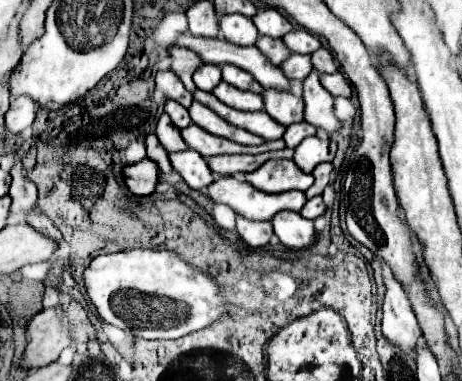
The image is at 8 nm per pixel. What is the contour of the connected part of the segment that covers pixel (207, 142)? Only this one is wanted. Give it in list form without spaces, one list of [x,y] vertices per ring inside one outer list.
[[[189,125],[181,131],[185,143],[195,149],[197,153],[201,153],[205,159],[207,157],[213,157],[213,155],[231,155],[231,153],[263,153],[263,151],[273,151],[273,149],[283,149],[285,143],[283,139],[277,139],[277,141],[265,141],[257,147],[249,147],[249,145],[239,145],[235,141],[229,141],[229,139],[223,139],[223,137],[217,137],[217,135],[211,135],[209,131],[197,127],[197,125]]]

